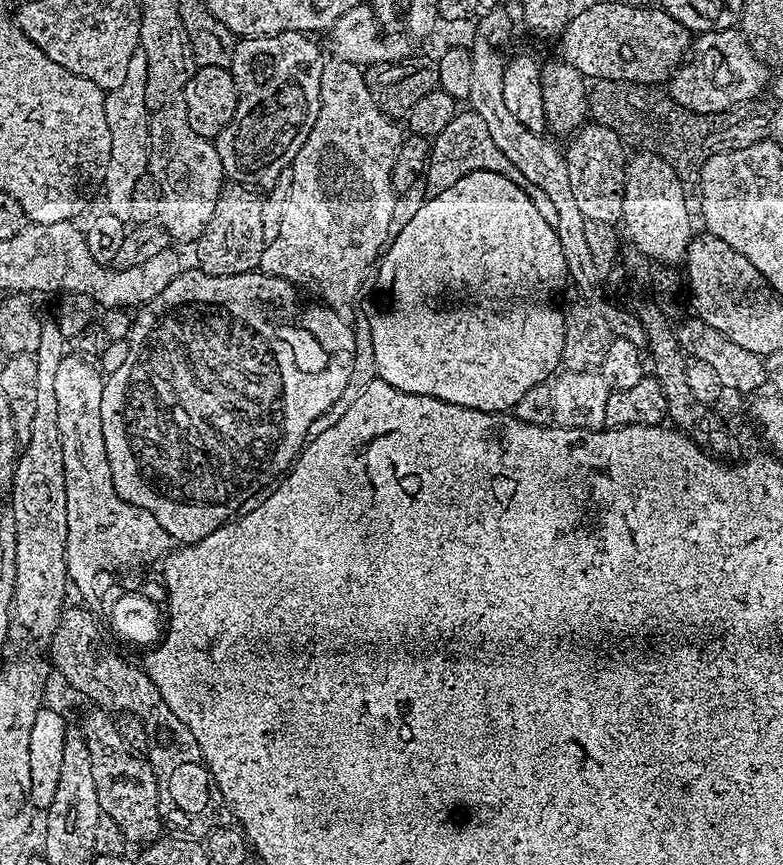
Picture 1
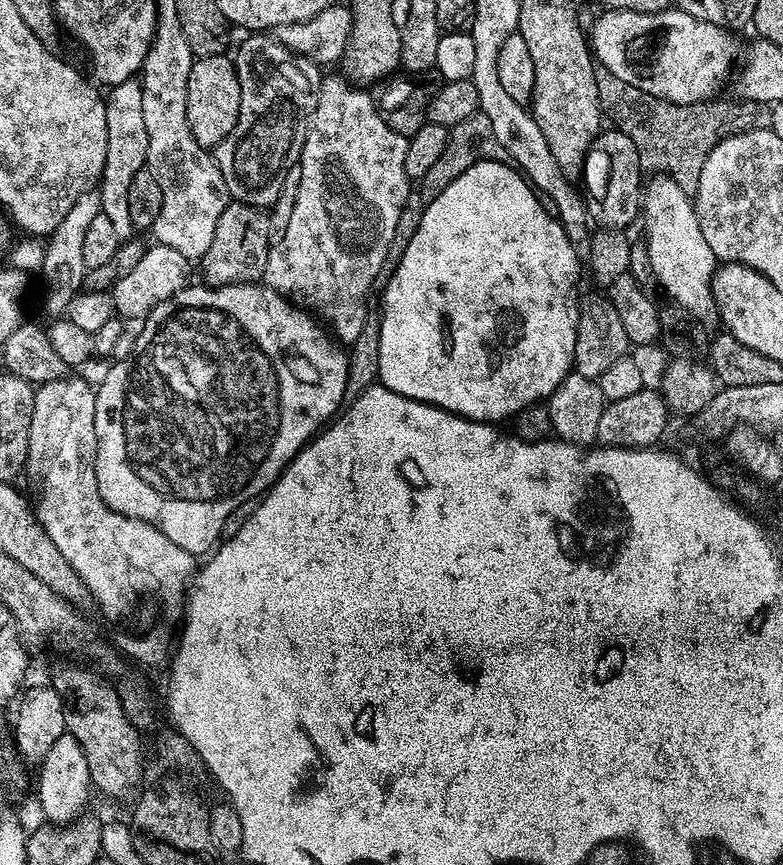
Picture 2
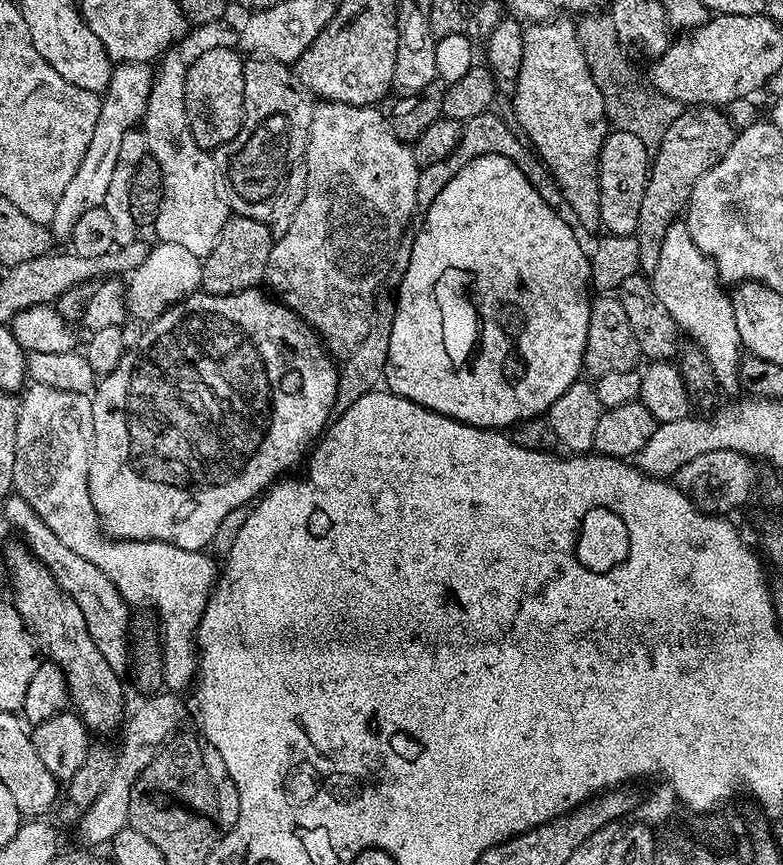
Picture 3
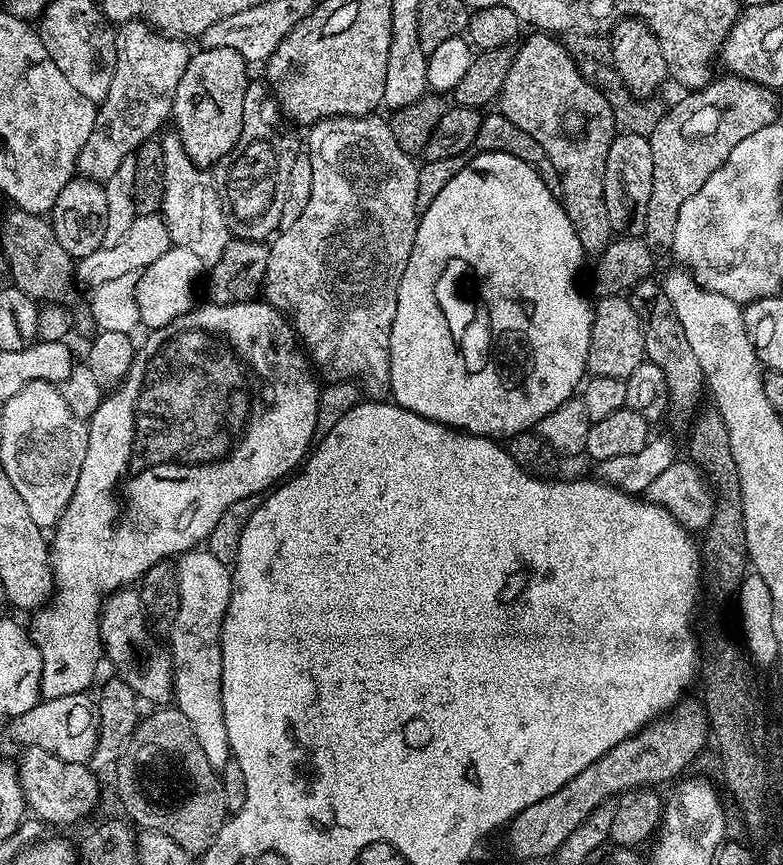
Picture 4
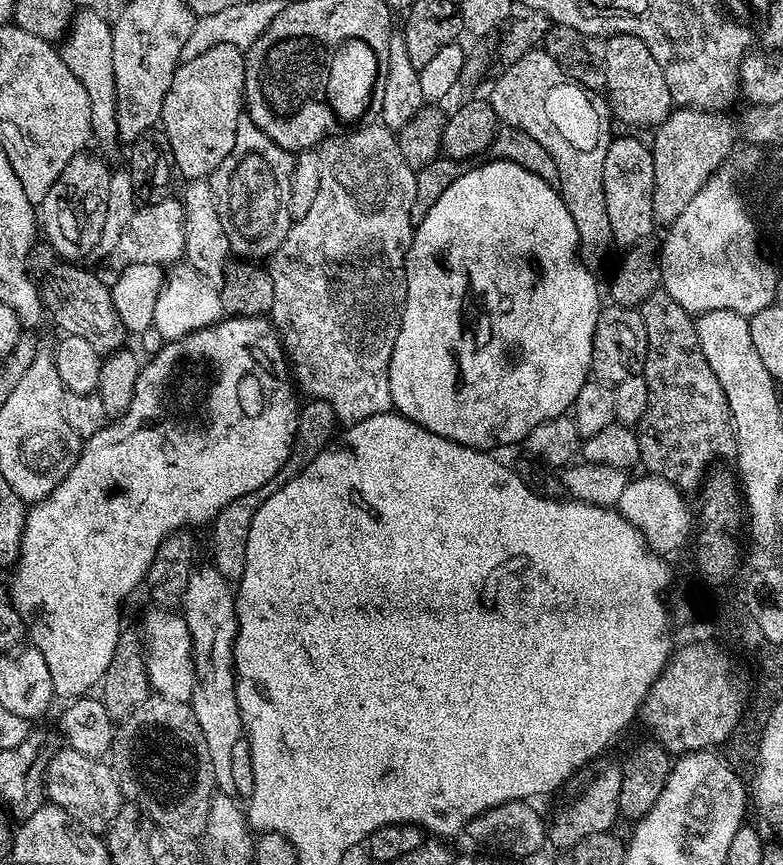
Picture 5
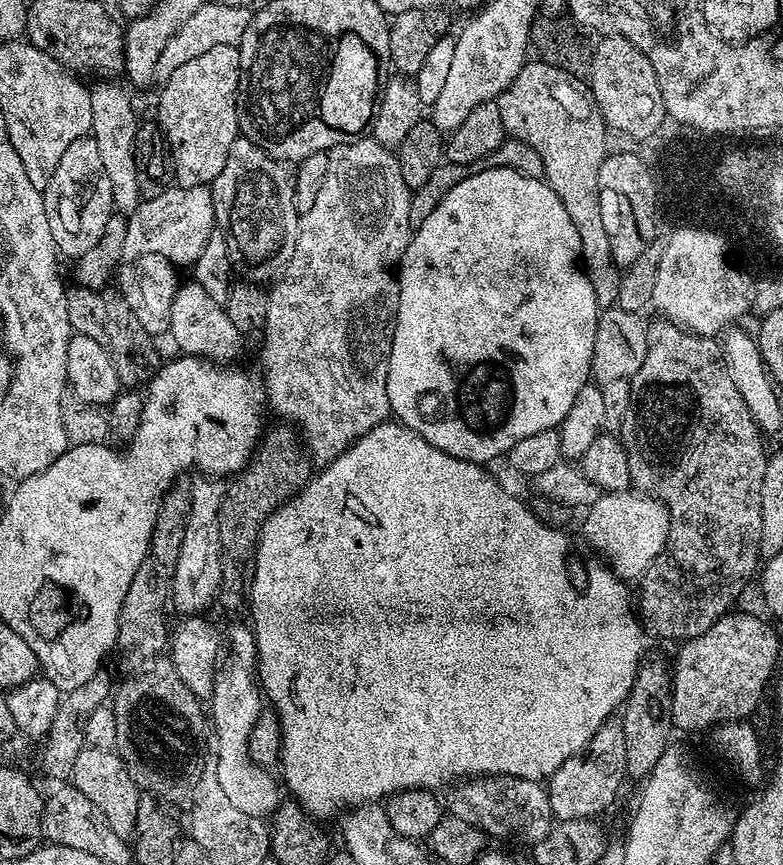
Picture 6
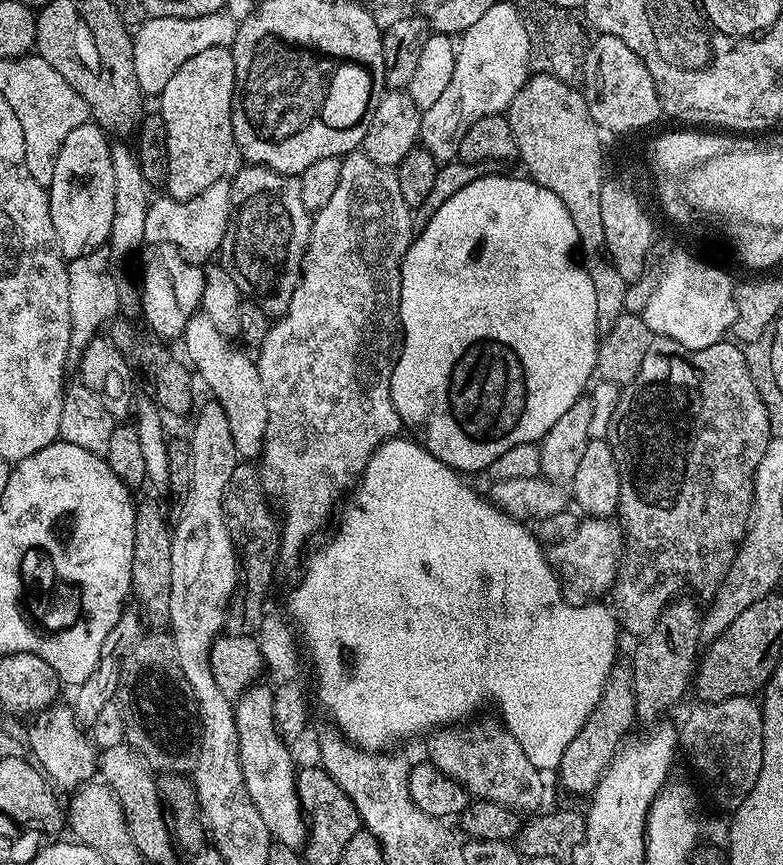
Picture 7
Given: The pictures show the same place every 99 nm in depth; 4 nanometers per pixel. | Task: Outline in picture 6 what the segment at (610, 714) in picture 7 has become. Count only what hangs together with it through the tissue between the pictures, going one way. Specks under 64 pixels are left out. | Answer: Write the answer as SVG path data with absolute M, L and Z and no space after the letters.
M609 718L598 726L594 738L578 754L566 758L562 766L554 775L549 776L546 781L548 797L550 798L550 810L557 821L593 819L599 817L599 812L604 812L616 800L624 780L628 776L628 763L626 762L626 738L622 735L622 722L619 718Z

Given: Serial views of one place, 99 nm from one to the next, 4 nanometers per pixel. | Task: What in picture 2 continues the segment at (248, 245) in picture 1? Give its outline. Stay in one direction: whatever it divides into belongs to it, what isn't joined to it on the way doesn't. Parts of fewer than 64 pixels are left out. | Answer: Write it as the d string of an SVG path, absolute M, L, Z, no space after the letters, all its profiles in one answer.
M229 202L226 210L222 210L214 242L210 242L210 250L206 250L202 261L205 285L225 288L231 284L255 284L263 277L270 247L268 220L264 216L267 215L261 209L239 202Z

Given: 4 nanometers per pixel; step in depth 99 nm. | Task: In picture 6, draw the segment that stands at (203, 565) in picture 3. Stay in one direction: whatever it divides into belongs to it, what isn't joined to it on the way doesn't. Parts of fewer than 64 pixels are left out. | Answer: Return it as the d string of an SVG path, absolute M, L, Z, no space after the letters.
M247 623L236 624L232 629L226 632L226 655L219 665L213 682L213 694L210 699L210 722L213 731L216 730L216 740L214 736L214 759L216 761L216 773L218 774L218 783L226 793L226 798L230 798L230 803L238 806L242 814L250 814L261 818L268 818L275 813L281 799L282 792L278 787L271 771L267 768L260 768L251 760L248 753L248 743L250 742L251 730L258 721L262 709L262 689L258 679L258 661L256 659L256 634Z

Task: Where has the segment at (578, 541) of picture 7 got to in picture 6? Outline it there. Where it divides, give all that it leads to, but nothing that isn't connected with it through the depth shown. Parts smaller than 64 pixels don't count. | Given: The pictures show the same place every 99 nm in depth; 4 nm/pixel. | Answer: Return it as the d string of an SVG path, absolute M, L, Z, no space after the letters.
M629 490L626 492L605 492L583 513L584 536L592 548L605 556L607 567L621 580L635 581L644 575L668 541L670 518L668 508L653 496Z

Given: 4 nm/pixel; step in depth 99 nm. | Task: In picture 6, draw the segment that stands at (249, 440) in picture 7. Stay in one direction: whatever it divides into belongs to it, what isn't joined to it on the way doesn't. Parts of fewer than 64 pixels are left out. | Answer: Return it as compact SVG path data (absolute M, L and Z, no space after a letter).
M195 282L181 283L176 289L174 306L170 310L168 330L172 331L182 353L213 362L232 362L240 352L242 333L230 322L225 305L214 302L206 290Z

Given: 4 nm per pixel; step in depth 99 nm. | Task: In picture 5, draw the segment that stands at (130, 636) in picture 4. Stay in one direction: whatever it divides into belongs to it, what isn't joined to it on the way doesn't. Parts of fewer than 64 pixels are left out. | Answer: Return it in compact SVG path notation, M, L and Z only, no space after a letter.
M151 606L142 618L144 651L149 685L157 694L173 698L176 702L189 703L196 685L196 668L192 660L192 639L189 624L181 613L162 606Z

